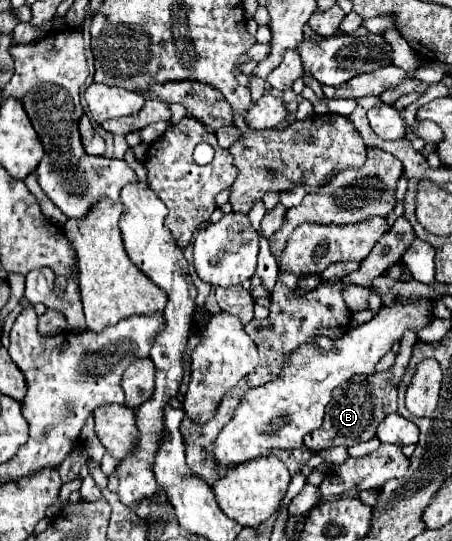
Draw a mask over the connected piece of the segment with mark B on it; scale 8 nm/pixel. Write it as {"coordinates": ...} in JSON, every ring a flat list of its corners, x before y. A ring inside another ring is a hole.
{"coordinates":[[414,332,410,336,402,338,402,346,397,342,392,347,396,356,396,364,386,372,376,372,372,376,356,376,356,380,348,380,348,384,342,384,334,390,332,400,328,404,328,412,324,416,322,426,316,432,310,432,304,436,304,446,310,450,318,448,332,448,332,446,354,446,358,442,366,442,376,436,378,424,392,412,396,412,396,388,406,372,410,352,414,346]]}

